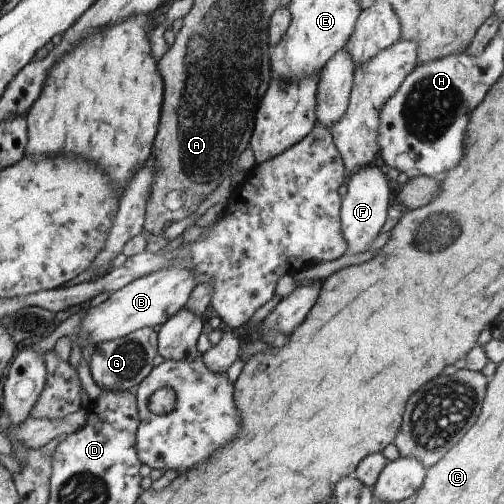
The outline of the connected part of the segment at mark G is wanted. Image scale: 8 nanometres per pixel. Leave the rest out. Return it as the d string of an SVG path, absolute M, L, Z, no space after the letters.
M145 327L127 336L99 343L95 346L89 368L93 380L103 390L128 391L140 384L152 373L156 367L155 356L159 354L158 332L152 327Z

